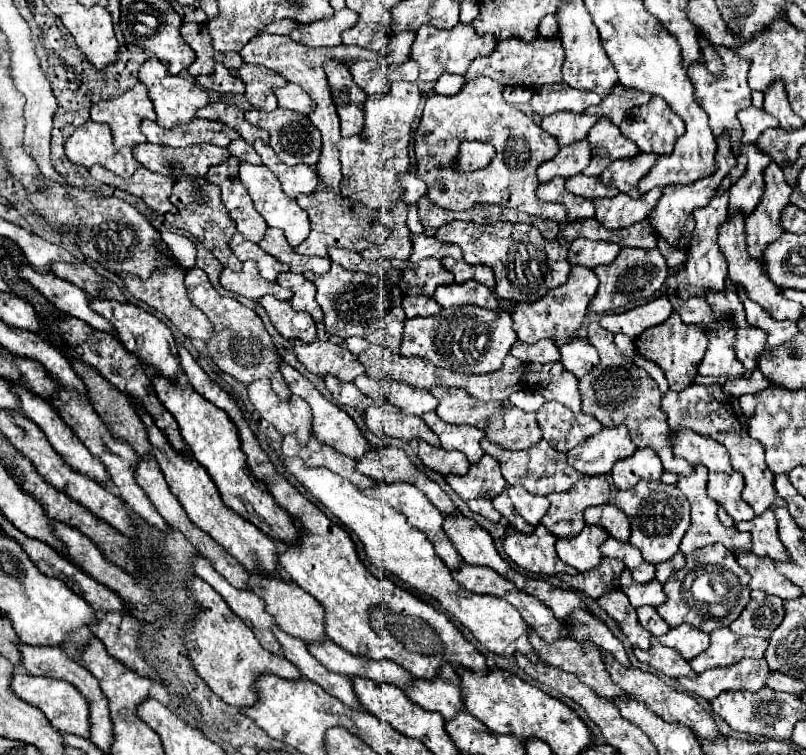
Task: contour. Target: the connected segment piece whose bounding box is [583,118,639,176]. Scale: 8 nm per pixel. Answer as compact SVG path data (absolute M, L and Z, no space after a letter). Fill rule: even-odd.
M601 118L591 132L587 134L587 140L591 144L591 164L583 170L583 174L587 176L599 176L603 172L603 168L607 168L613 160L619 158L631 158L639 152L639 148L635 148L635 144L631 144L631 140L627 140L621 132L619 126L611 124L611 120Z

